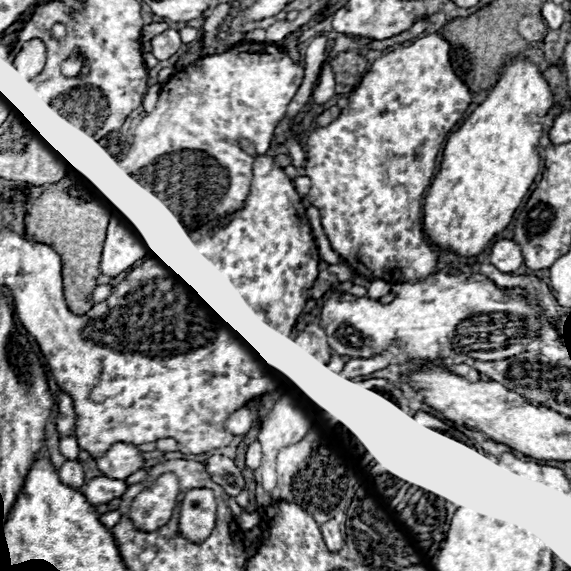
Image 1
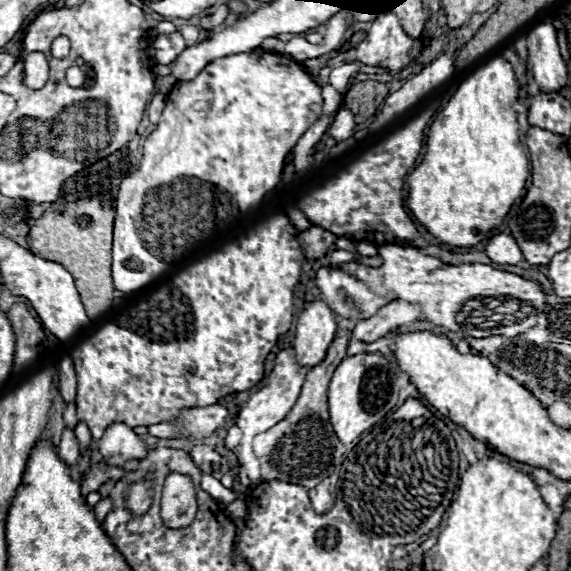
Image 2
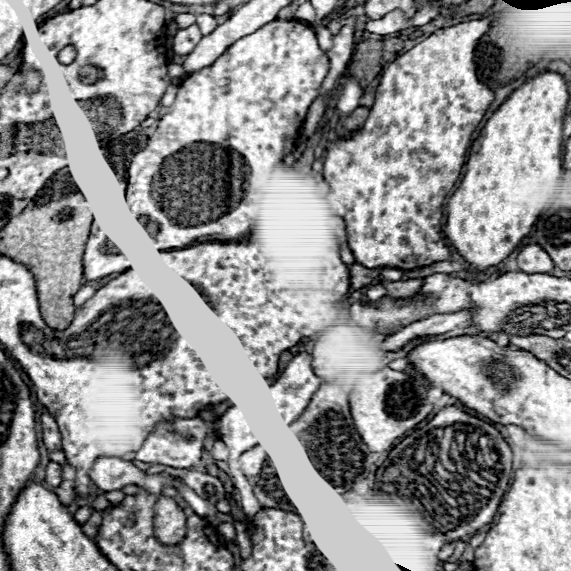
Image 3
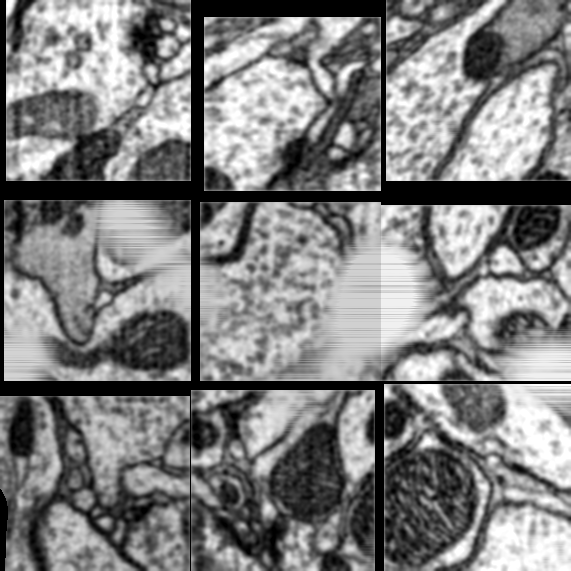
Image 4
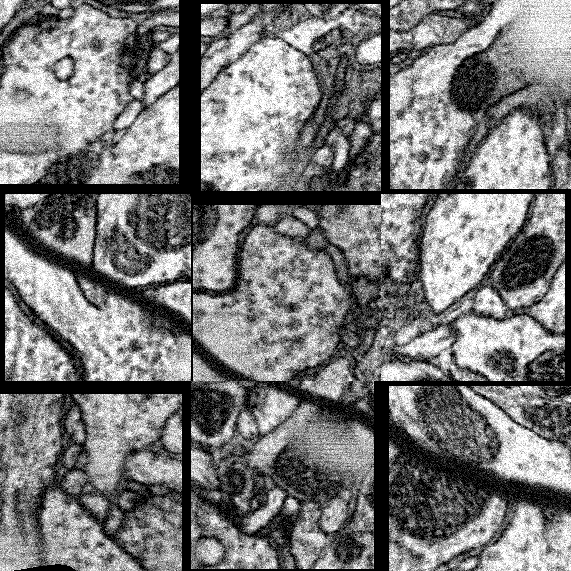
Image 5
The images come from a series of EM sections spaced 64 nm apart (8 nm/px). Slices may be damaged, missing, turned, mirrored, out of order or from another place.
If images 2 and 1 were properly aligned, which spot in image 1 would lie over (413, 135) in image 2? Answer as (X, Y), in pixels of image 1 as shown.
(431, 152)

